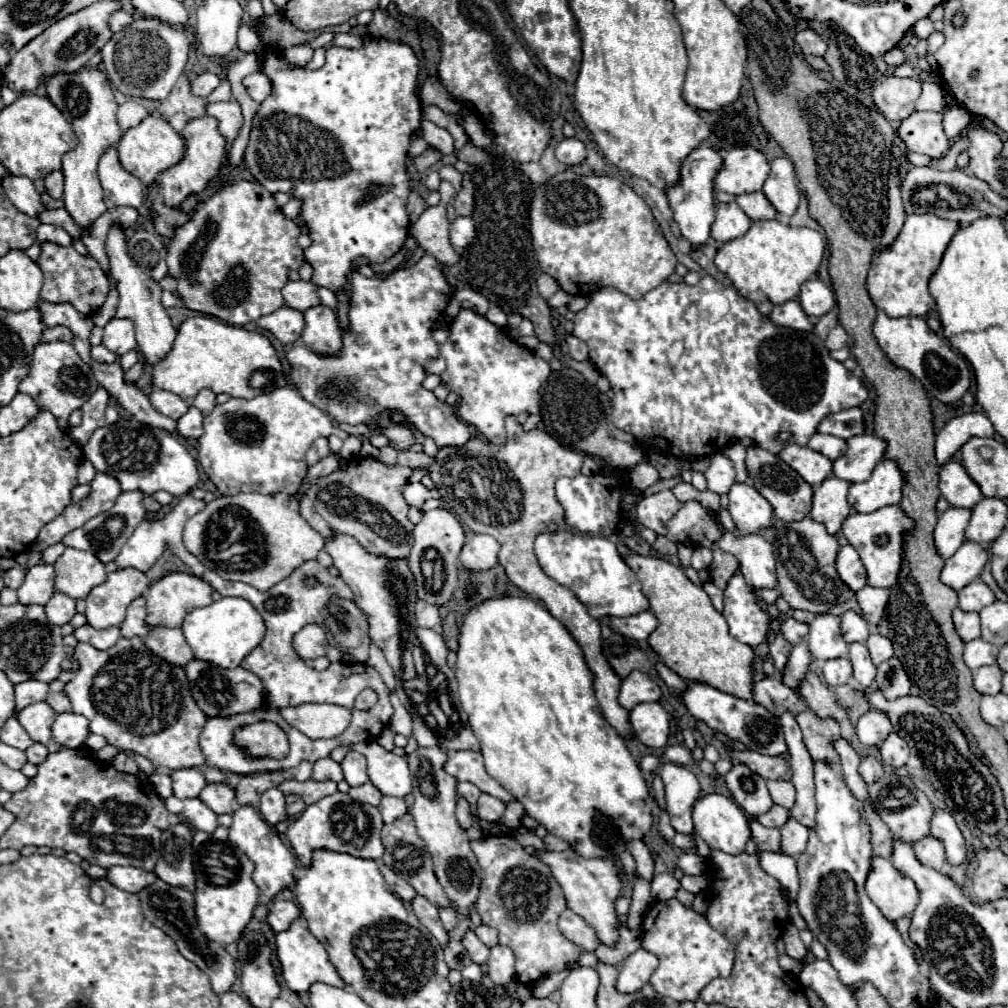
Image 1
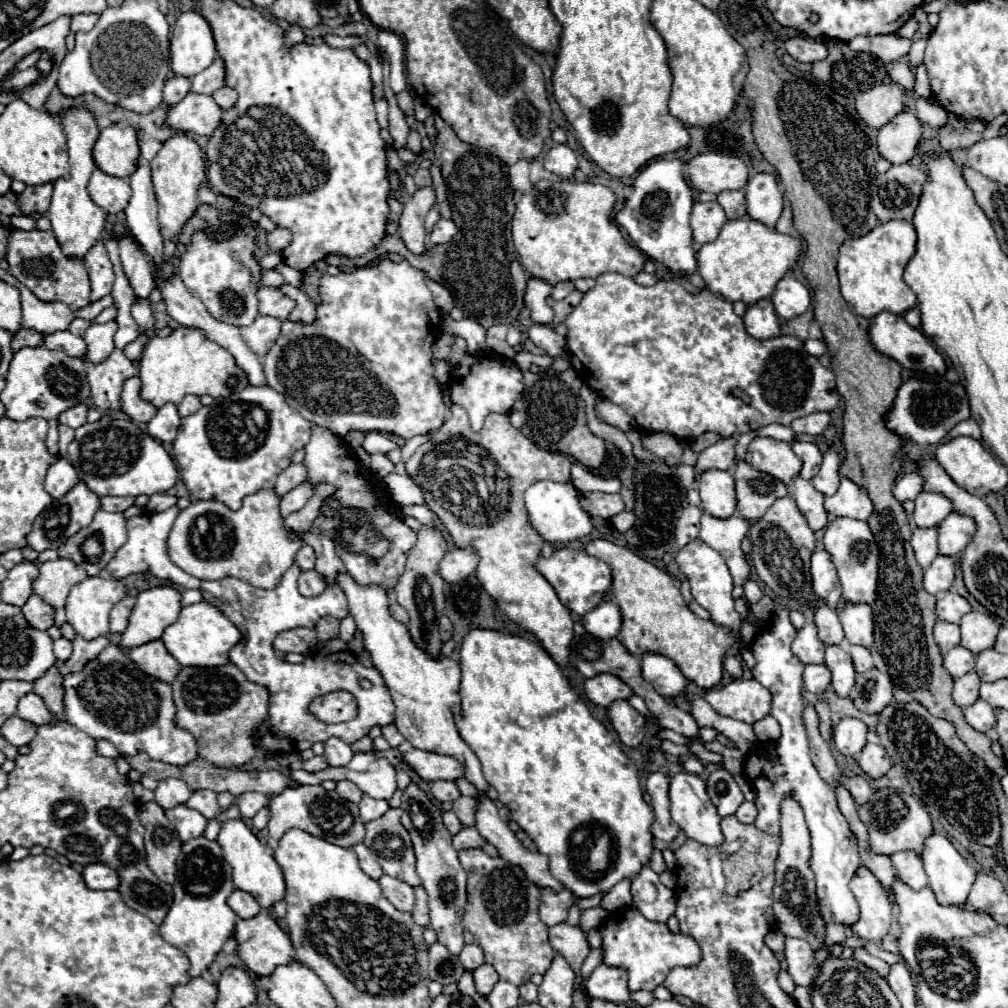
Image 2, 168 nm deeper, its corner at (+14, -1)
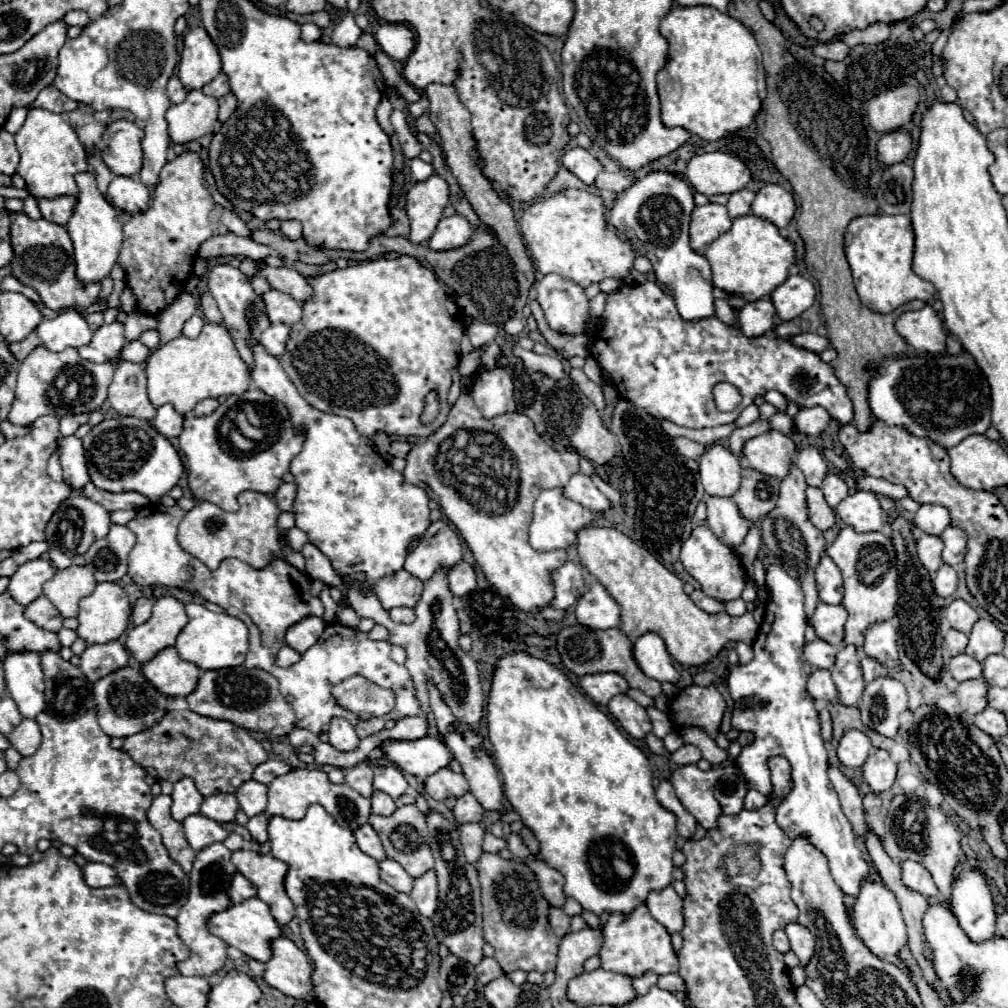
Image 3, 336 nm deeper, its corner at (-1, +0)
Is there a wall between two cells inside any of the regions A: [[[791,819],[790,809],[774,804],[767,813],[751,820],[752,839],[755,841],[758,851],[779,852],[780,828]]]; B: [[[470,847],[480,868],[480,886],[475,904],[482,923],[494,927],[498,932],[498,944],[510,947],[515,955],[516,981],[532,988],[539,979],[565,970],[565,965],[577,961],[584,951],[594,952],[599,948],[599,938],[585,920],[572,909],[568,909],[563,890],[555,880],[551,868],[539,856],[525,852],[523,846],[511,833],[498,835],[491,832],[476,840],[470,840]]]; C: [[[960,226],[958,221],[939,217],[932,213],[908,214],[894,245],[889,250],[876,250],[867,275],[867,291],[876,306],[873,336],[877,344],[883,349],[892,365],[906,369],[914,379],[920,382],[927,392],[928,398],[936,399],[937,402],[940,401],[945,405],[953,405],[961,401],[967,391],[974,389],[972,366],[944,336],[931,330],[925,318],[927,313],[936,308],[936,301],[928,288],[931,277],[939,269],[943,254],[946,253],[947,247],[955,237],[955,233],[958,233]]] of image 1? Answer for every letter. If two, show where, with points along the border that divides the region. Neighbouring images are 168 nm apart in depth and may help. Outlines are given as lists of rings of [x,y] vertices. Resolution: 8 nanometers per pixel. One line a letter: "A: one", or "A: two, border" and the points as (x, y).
A: two, border (754, 819), (764, 826), (779, 828)
B: two, border (567, 909), (559, 916), (557, 927), (568, 940), (578, 944), (583, 952)
C: two, border (876, 308), (882, 308), (893, 317), (903, 315), (924, 317)

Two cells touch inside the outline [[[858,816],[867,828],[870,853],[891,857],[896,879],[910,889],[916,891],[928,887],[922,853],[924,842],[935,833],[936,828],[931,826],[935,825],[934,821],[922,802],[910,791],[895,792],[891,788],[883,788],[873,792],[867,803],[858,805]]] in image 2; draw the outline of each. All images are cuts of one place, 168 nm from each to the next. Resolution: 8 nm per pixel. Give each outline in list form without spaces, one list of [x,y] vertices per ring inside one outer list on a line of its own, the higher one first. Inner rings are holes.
[[[883,788],[873,792],[864,805],[858,805],[858,816],[868,833],[869,850],[872,854],[891,856],[897,852],[913,851],[918,857],[924,853],[924,842],[935,833],[934,821],[922,802],[910,791],[895,792]]]
[[[913,851],[897,852],[890,857],[896,879],[915,891],[928,887],[928,877],[922,857],[918,857]]]

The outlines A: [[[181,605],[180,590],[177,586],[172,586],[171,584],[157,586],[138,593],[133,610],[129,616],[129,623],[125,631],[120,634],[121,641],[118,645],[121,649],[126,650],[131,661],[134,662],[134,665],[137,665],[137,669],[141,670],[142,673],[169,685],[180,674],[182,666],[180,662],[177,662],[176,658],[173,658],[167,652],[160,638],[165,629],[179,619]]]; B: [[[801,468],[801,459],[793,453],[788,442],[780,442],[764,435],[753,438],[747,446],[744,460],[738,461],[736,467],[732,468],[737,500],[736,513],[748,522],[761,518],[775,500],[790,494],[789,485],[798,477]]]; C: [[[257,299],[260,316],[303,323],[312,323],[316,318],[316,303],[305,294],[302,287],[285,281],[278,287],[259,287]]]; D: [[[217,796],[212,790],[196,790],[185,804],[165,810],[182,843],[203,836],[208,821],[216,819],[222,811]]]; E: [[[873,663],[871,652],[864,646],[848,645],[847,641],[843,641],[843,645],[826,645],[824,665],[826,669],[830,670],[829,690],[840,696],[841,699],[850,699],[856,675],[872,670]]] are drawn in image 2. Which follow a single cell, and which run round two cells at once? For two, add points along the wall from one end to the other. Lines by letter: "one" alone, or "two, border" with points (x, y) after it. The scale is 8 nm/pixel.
A: two, border (159, 640), (153, 639), (126, 650)
B: two, border (743, 460), (754, 469), (769, 473), (788, 485)
C: two, border (278, 287), (280, 291), (293, 301), (293, 307), (288, 318)
D: two, border (183, 805), (196, 809), (207, 821)
E: two, border (843, 645), (843, 648), (852, 660), (856, 674)

